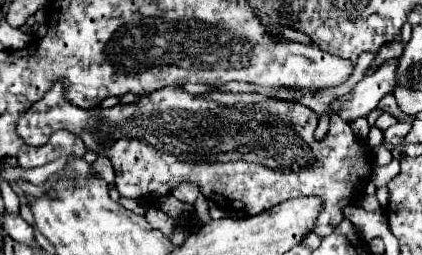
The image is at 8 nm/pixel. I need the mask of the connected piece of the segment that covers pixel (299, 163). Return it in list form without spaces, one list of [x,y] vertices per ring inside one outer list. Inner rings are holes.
[[[57,81],[49,93],[33,107],[25,117],[19,119],[17,133],[29,145],[43,145],[45,139],[57,129],[67,129],[83,139],[87,149],[97,155],[105,155],[115,169],[115,185],[119,195],[125,197],[153,197],[159,199],[167,195],[175,185],[183,181],[197,183],[201,193],[221,209],[237,209],[247,215],[259,215],[287,199],[315,195],[321,199],[323,207],[315,221],[313,233],[327,237],[343,219],[343,209],[355,205],[359,195],[365,193],[365,187],[371,179],[371,155],[369,147],[357,139],[351,125],[341,121],[335,113],[331,115],[331,127],[325,139],[317,141],[313,137],[317,129],[317,115],[301,105],[289,101],[261,101],[251,93],[243,93],[241,101],[231,105],[219,105],[207,101],[207,97],[195,97],[185,93],[181,87],[163,87],[155,93],[141,97],[129,105],[115,105],[111,109],[81,109],[65,97],[65,85]]]

